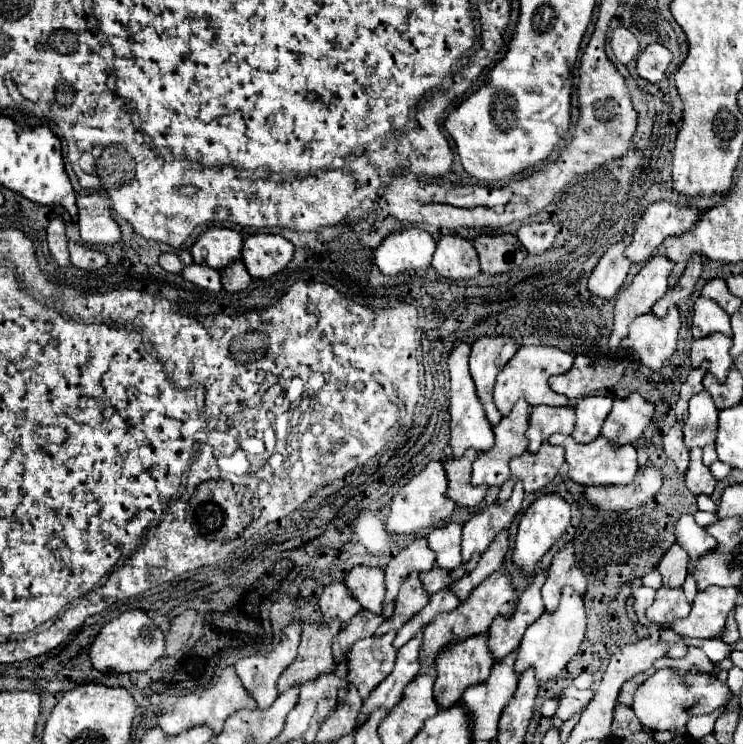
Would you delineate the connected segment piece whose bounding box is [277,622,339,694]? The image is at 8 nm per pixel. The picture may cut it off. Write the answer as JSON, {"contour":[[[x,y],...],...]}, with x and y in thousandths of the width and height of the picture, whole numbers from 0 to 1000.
{"contour":[[[410,836],[405,866],[402,866],[402,882],[400,887],[378,906],[373,917],[376,933],[389,927],[392,922],[408,922],[416,914],[424,914],[435,906],[443,906],[451,901],[448,887],[448,858],[456,849],[454,836]]]}

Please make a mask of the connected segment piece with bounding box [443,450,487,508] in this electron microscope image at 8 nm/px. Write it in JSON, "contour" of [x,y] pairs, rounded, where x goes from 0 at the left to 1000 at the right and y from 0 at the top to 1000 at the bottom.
{"contour":[[[629,605],[618,618],[602,618],[599,637],[604,645],[604,659],[602,667],[618,680],[626,683],[639,683],[650,675],[655,653],[637,653],[634,651],[634,626],[642,616],[639,605]]]}

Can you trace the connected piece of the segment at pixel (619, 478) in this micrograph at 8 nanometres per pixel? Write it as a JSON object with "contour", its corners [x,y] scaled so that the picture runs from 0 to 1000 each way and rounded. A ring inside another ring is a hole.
{"contour":[[[744,583],[739,597],[760,602],[760,618],[766,624],[766,642],[782,653],[836,653],[849,651],[857,640],[857,608],[852,599],[836,599],[828,605],[820,591],[806,586],[793,597],[777,597],[769,586]]]}

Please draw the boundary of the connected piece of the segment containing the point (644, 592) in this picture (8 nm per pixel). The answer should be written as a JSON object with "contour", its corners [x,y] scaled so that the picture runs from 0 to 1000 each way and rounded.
{"contour":[[[863,788],[863,790],[857,790],[857,793],[852,796],[852,801],[855,801],[855,823],[857,823],[857,828],[860,828],[860,836],[868,839],[868,836],[871,836],[871,833],[868,833],[868,820],[879,812],[882,793]]]}

